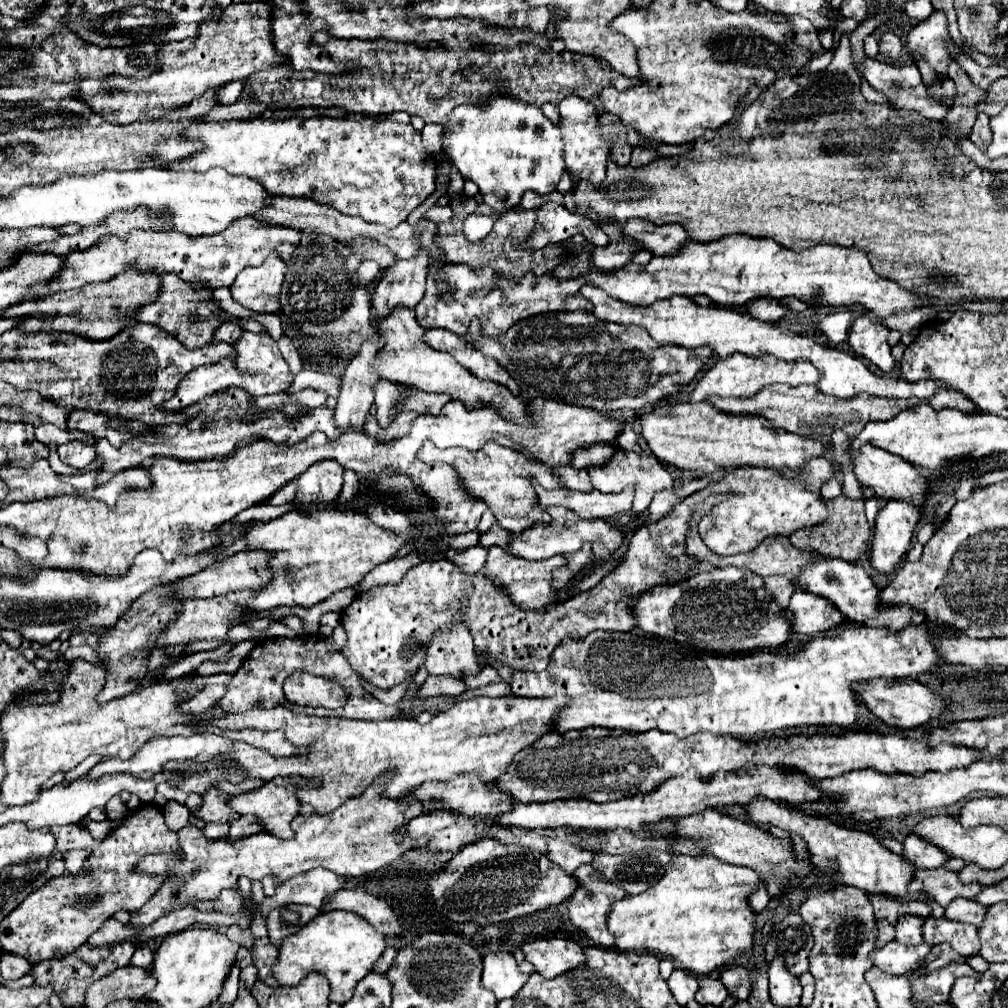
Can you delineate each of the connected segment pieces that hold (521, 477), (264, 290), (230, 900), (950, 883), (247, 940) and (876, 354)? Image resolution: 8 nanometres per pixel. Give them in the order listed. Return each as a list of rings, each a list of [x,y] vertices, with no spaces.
[[[488,442],[476,454],[468,452],[464,460],[458,460],[456,470],[464,480],[464,488],[488,504],[502,528],[510,532],[522,532],[524,528],[532,528],[532,524],[548,524],[548,520],[552,520],[550,514],[538,506],[536,492],[530,492],[530,478],[538,480],[548,490],[560,488],[562,482],[552,470],[526,458],[522,452],[504,448],[496,442]]]
[[[270,254],[262,266],[244,268],[230,286],[232,298],[254,312],[280,312],[280,288],[286,264],[278,254]]]
[[[224,890],[218,900],[196,904],[198,910],[218,910],[226,914],[236,914],[244,908],[244,896],[238,890]]]
[[[936,868],[936,870],[916,872],[916,880],[908,884],[908,896],[898,900],[922,900],[922,902],[934,900],[940,906],[948,906],[958,896],[974,900],[980,890],[982,890],[982,884],[976,884],[976,882],[964,884],[958,880],[954,870]]]
[[[230,926],[230,928],[226,930],[226,936],[228,936],[232,942],[240,944],[240,946],[246,946],[246,948],[252,946],[252,934],[250,934],[250,930],[240,930],[238,926]]]
[[[858,318],[852,326],[848,342],[858,356],[870,360],[882,372],[892,372],[896,360],[890,354],[886,338],[888,338],[888,328],[872,324],[868,318]]]

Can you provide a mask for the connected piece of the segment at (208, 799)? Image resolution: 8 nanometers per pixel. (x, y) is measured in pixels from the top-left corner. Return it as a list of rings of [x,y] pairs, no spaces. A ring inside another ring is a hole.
[[[212,788],[212,790],[202,798],[202,800],[204,800],[202,808],[196,810],[196,812],[192,812],[192,814],[194,814],[196,818],[202,816],[202,820],[204,820],[206,824],[212,824],[212,822],[232,822],[232,820],[240,818],[238,812],[232,812],[232,808],[228,808],[228,804],[226,804],[228,796],[230,796],[230,794],[218,790],[218,788]]]

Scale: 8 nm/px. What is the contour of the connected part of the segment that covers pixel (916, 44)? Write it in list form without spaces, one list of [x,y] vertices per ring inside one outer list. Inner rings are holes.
[[[934,12],[924,22],[918,22],[908,34],[908,52],[916,52],[920,58],[926,58],[930,68],[944,78],[950,62],[950,54],[946,50],[948,20],[942,12]]]

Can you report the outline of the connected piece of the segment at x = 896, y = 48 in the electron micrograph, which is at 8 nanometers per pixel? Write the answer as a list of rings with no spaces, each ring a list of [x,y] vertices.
[[[894,32],[882,34],[882,38],[880,38],[880,54],[888,56],[890,60],[896,60],[900,56],[900,52],[902,52],[900,38]]]

